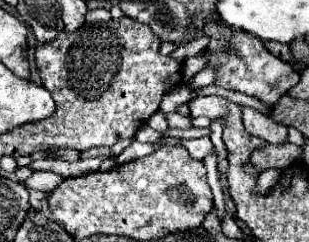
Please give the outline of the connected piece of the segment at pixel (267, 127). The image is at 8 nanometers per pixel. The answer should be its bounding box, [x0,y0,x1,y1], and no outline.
[242,106,288,144]

